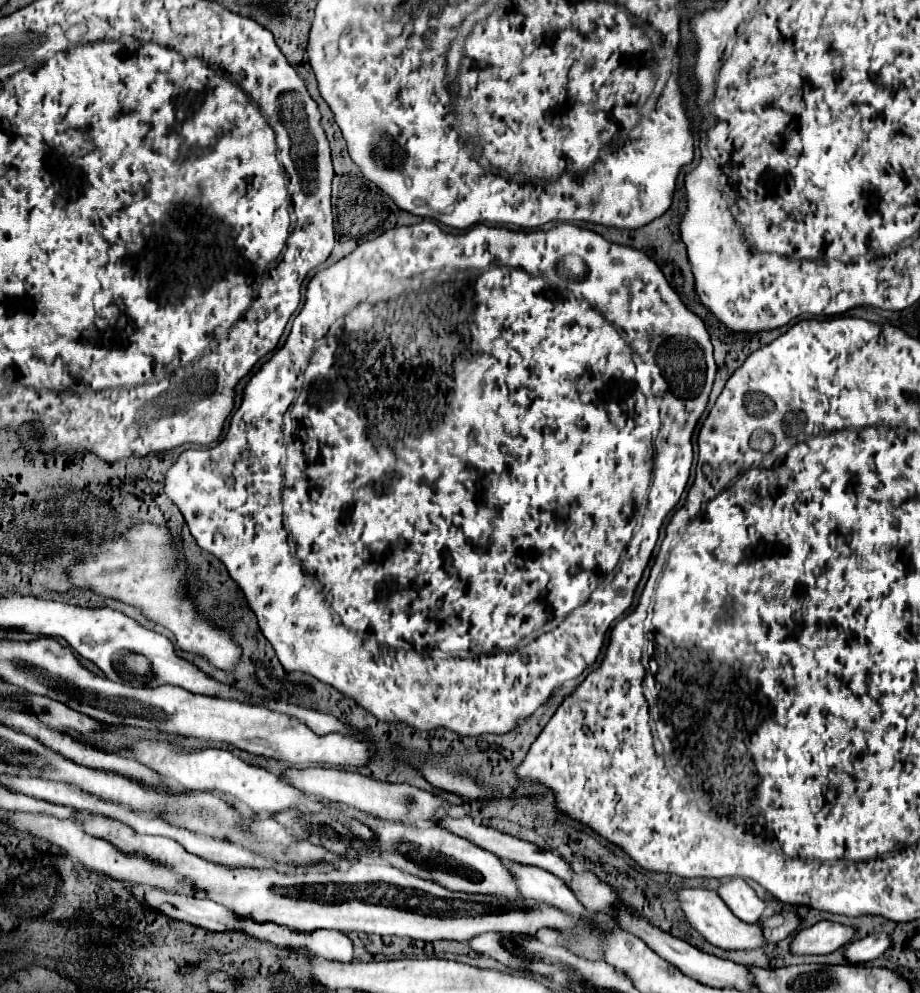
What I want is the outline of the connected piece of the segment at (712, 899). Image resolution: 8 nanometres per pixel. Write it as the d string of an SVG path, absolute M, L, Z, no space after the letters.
M681 888L681 890L677 890L675 896L677 896L679 908L685 912L691 928L695 928L713 946L719 946L725 950L749 950L749 948L759 948L763 944L763 934L761 934L759 924L741 922L735 914L731 914L727 904L723 904L723 900L719 900L719 896L715 896L715 890Z

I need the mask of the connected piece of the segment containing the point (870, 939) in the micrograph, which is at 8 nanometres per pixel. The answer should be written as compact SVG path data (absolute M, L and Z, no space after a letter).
M871 934L855 940L843 948L843 956L849 964L865 964L879 958L891 946L891 938L883 934Z

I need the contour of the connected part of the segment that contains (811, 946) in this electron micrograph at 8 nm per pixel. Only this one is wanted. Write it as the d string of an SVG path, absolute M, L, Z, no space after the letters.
M821 920L809 928L801 928L795 932L789 952L791 954L829 954L843 948L855 930L851 926L841 926L835 922Z

